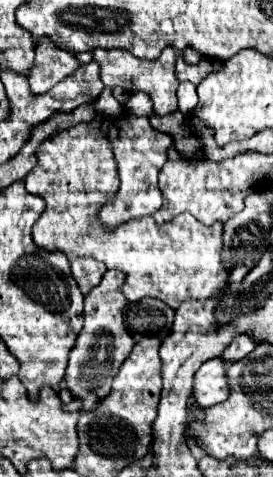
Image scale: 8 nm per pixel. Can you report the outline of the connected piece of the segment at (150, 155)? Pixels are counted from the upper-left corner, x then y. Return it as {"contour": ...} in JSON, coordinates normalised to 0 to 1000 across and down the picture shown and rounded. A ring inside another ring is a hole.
{"contour":[[[447,235],[403,260],[403,294],[418,302],[418,327],[440,361],[440,398],[366,444],[374,465],[418,478],[484,457],[520,457],[564,449],[593,432],[593,407],[579,394],[579,361],[615,335],[615,314],[630,306],[630,285],[557,268],[542,247],[491,243],[484,235]]]}

